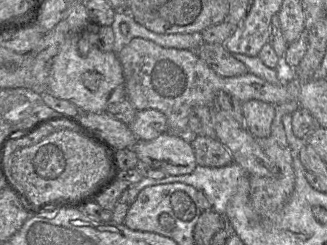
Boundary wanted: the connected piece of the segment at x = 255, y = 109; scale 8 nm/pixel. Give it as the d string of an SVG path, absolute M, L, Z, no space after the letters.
M248 100L242 103L244 127L255 138L266 138L270 135L275 116L275 105L261 100Z

